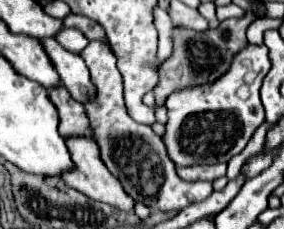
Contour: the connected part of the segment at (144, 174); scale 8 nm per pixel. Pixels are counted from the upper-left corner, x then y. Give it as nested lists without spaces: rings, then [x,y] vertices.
[[[104,39],[90,41],[86,49],[80,53],[86,61],[92,81],[98,89],[96,99],[86,103],[86,113],[90,117],[90,125],[94,125],[94,133],[98,137],[98,147],[102,151],[102,161],[118,177],[130,197],[134,201],[156,207],[160,211],[182,211],[192,203],[200,203],[210,195],[210,183],[206,181],[182,181],[176,175],[174,163],[166,157],[166,147],[162,139],[152,131],[152,127],[136,123],[122,101],[122,77],[116,67],[116,57],[110,45]]]

